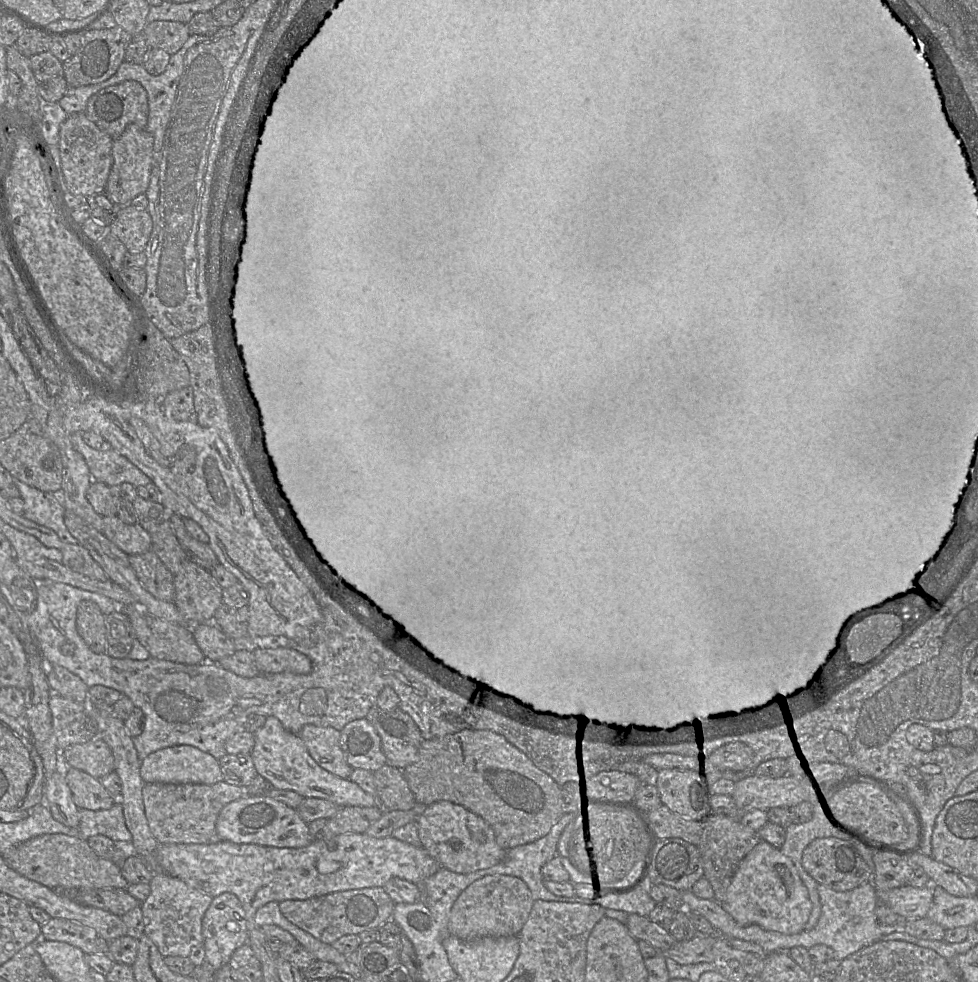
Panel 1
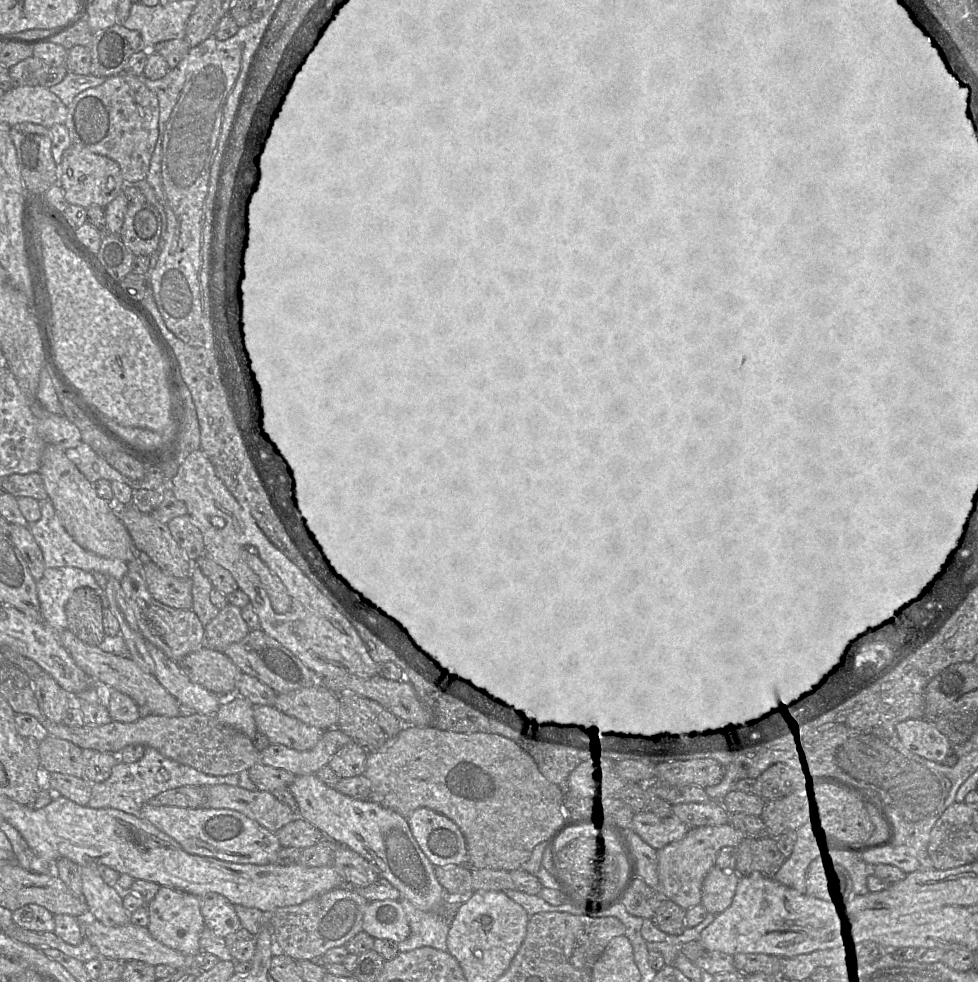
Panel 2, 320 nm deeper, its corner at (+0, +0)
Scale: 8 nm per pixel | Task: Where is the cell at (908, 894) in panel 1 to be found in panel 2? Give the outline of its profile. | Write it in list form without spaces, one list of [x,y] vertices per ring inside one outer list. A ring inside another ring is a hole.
[[[764,873],[737,875],[730,905],[712,916],[702,930],[699,942],[706,951],[728,955],[757,952],[770,956],[794,956],[810,953],[828,940],[844,937],[854,922],[853,903],[833,903],[802,894]]]

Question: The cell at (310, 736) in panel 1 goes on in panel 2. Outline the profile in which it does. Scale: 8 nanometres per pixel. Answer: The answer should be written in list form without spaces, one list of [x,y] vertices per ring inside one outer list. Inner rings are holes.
[[[254,705],[253,716],[257,731],[266,735],[270,744],[283,744],[298,751],[315,747],[325,731],[286,715],[274,706]]]

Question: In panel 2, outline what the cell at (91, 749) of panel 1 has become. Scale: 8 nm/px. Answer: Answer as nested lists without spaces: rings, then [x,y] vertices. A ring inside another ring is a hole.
[[[52,735],[46,737],[39,743],[39,760],[44,774],[85,777],[86,752],[68,740]]]

